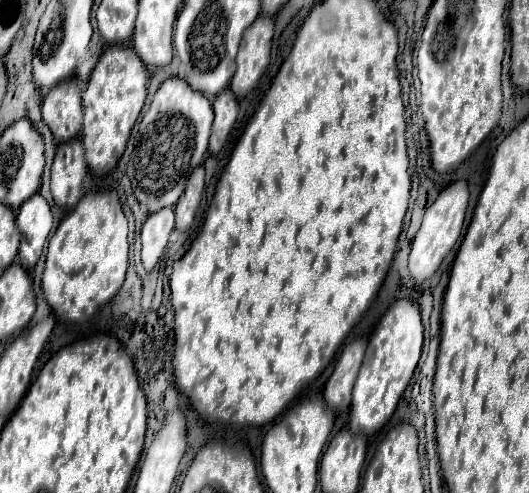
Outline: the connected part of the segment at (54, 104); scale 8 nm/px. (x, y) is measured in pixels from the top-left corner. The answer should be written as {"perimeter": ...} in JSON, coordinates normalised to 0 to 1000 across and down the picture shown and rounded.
{"perimeter":[[[138,156],[100,176],[89,189],[78,225],[81,225],[81,245],[96,262],[108,290],[123,290],[146,278],[157,241],[149,164]]]}

